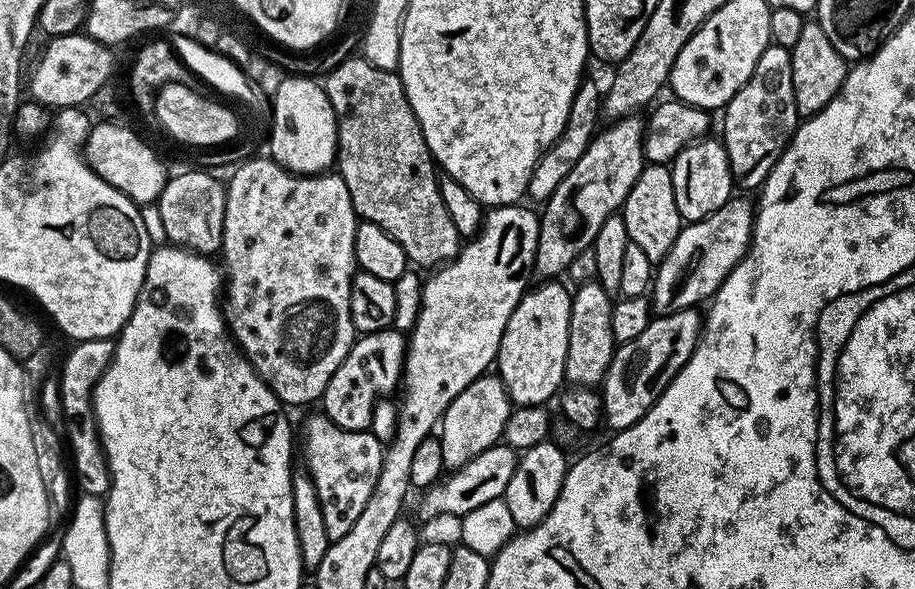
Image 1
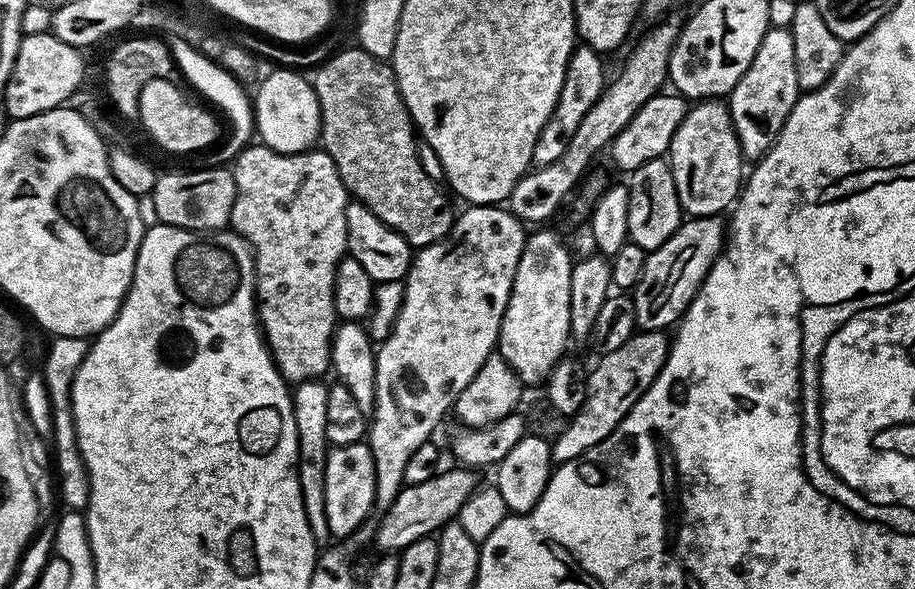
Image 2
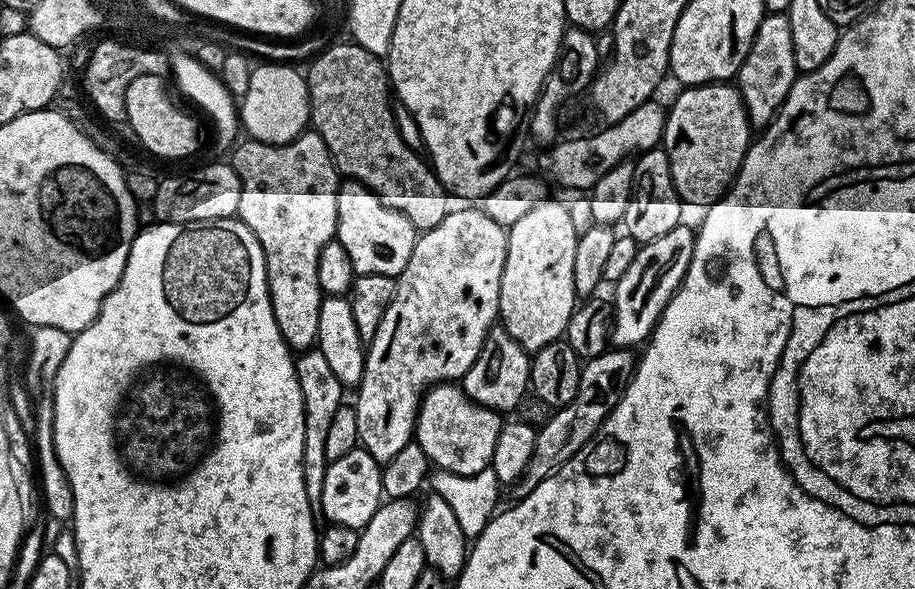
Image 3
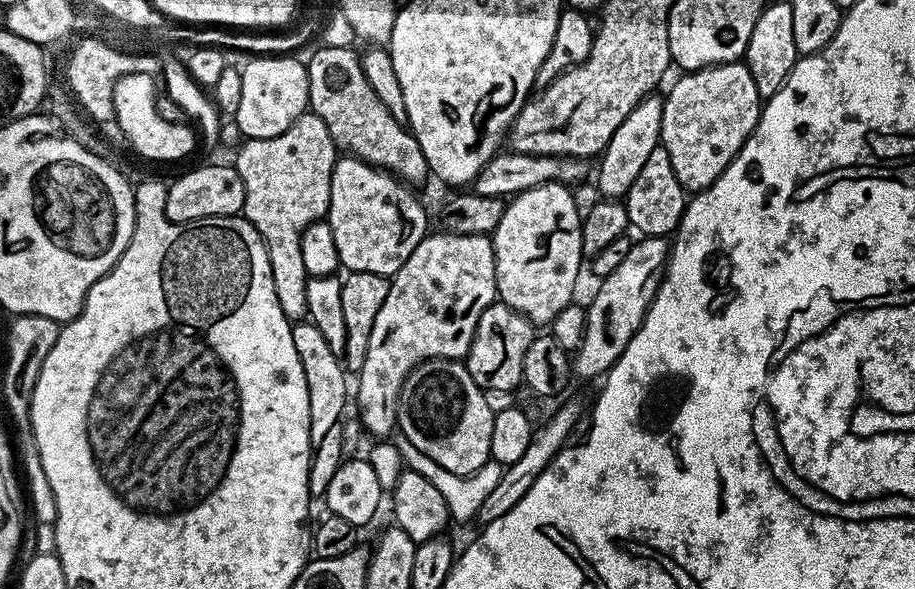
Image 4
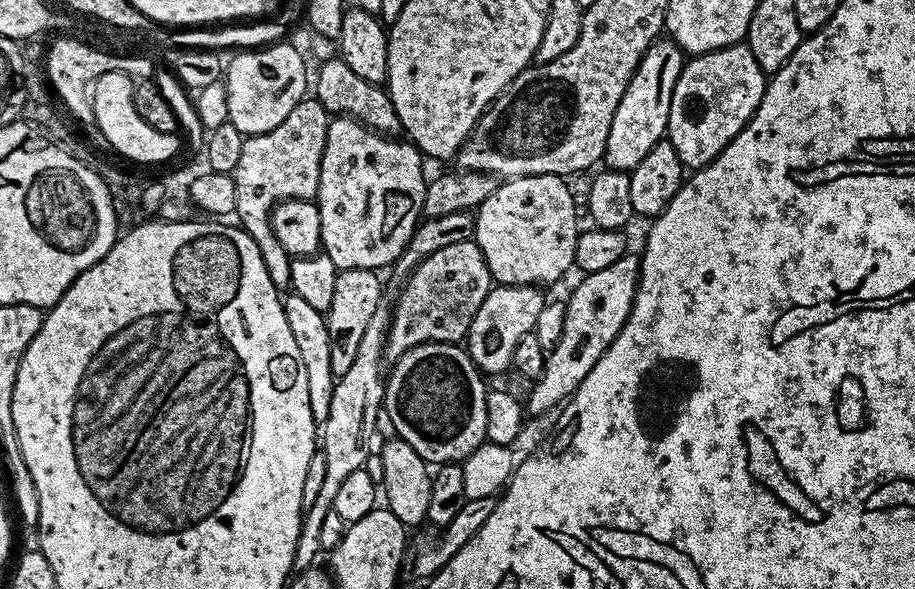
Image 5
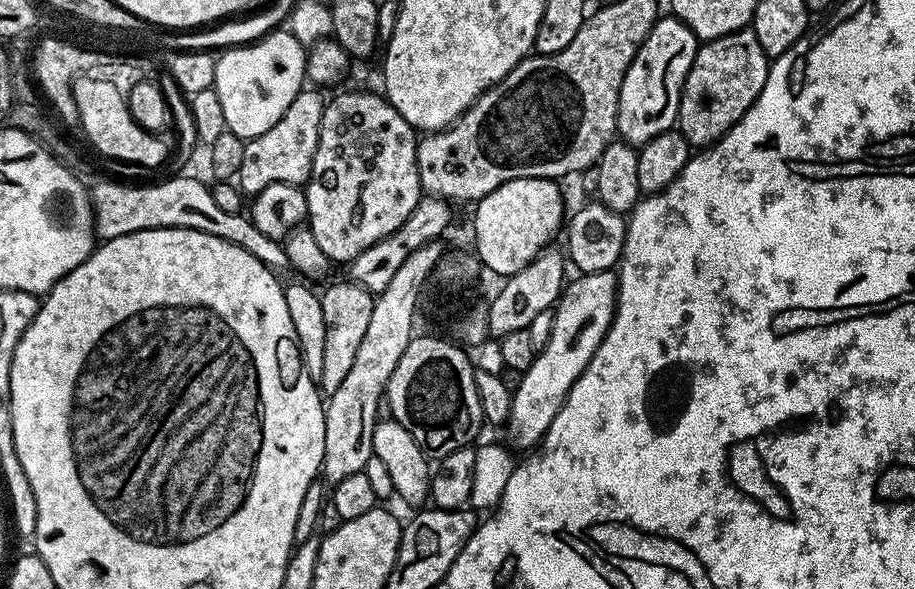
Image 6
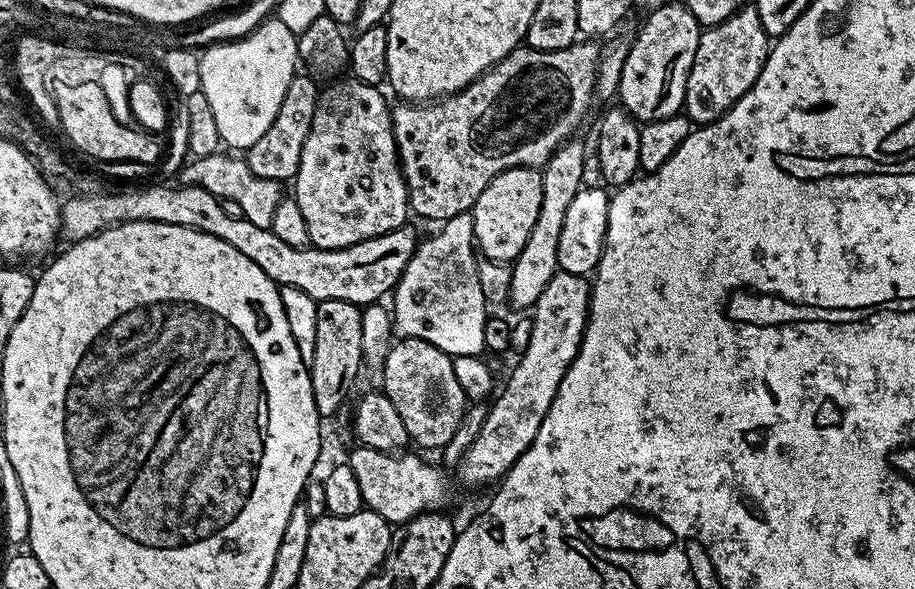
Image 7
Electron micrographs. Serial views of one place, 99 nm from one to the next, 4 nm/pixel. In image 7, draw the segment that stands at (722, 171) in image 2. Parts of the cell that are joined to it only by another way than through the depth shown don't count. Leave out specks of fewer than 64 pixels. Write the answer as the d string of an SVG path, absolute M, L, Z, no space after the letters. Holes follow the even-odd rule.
M754 6L738 9L733 16L726 18L721 24L705 27L700 34L698 50L694 54L694 66L690 70L690 78L686 82L683 111L693 125L703 126L721 120L735 104L758 82L758 74L764 68L770 51L770 37L762 26L762 18Z

